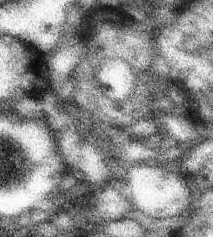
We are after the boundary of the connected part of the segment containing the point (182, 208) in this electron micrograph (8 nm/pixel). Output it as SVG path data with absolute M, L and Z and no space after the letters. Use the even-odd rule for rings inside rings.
M144 162L135 164L128 169L127 182L119 184L120 193L134 205L134 210L141 211L147 217L156 219L174 219L185 214L196 199L193 197L190 182L181 173L174 173L160 163L145 166Z

